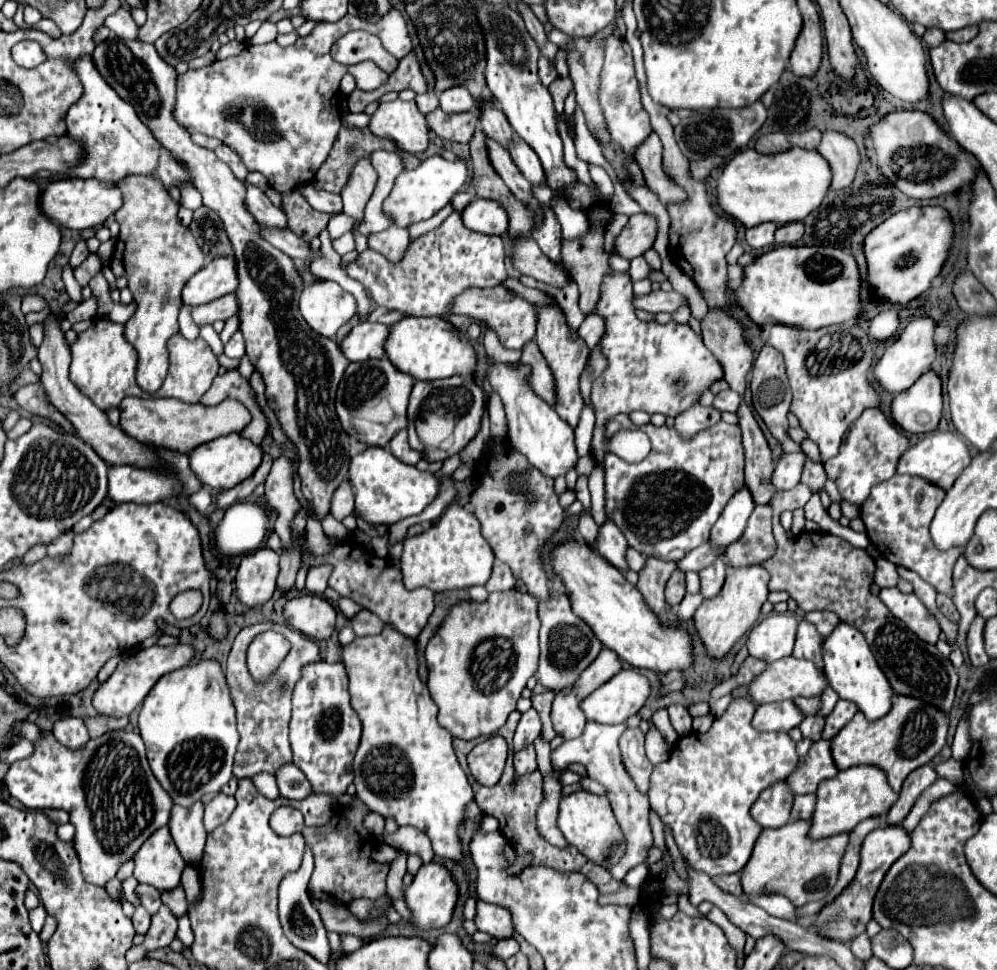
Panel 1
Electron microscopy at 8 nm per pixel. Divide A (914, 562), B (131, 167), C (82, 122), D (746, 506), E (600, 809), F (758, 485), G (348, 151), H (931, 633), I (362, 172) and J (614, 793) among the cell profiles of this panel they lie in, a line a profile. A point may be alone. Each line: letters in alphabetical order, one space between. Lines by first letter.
A
B C
D
E
F
G
H
I
J

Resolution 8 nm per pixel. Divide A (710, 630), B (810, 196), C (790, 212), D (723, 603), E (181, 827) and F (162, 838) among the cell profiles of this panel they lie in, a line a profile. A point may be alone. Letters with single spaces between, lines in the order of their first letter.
A D
B C
E
F

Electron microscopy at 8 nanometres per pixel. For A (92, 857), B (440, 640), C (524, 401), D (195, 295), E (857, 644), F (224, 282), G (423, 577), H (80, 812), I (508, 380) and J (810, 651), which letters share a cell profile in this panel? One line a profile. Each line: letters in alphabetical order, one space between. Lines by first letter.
A H
B
C I
D F
E
G
J

